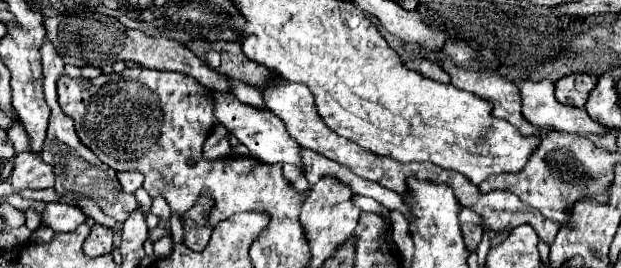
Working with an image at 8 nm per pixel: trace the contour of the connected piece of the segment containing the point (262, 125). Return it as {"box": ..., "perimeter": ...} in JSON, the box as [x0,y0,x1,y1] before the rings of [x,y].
{"box":[210,91,304,169],"perimeter":[[[210,91],[210,97],[214,99],[214,117],[218,117],[218,125],[224,125],[234,137],[238,137],[238,141],[248,147],[250,157],[264,163],[294,163],[304,169],[300,159],[300,145],[286,133],[282,121],[274,117],[268,109],[246,105],[230,93]]]}

